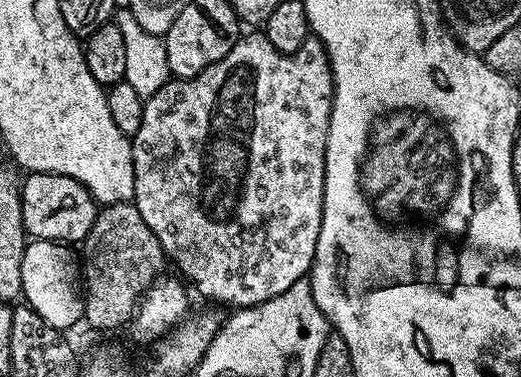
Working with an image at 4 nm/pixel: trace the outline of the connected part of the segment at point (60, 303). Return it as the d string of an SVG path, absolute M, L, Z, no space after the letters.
M33 239L26 242L23 253L24 302L47 325L57 331L68 332L68 327L80 324L85 317L85 292L83 290L83 271L79 259L73 256L74 248L68 243L56 243L53 239Z

